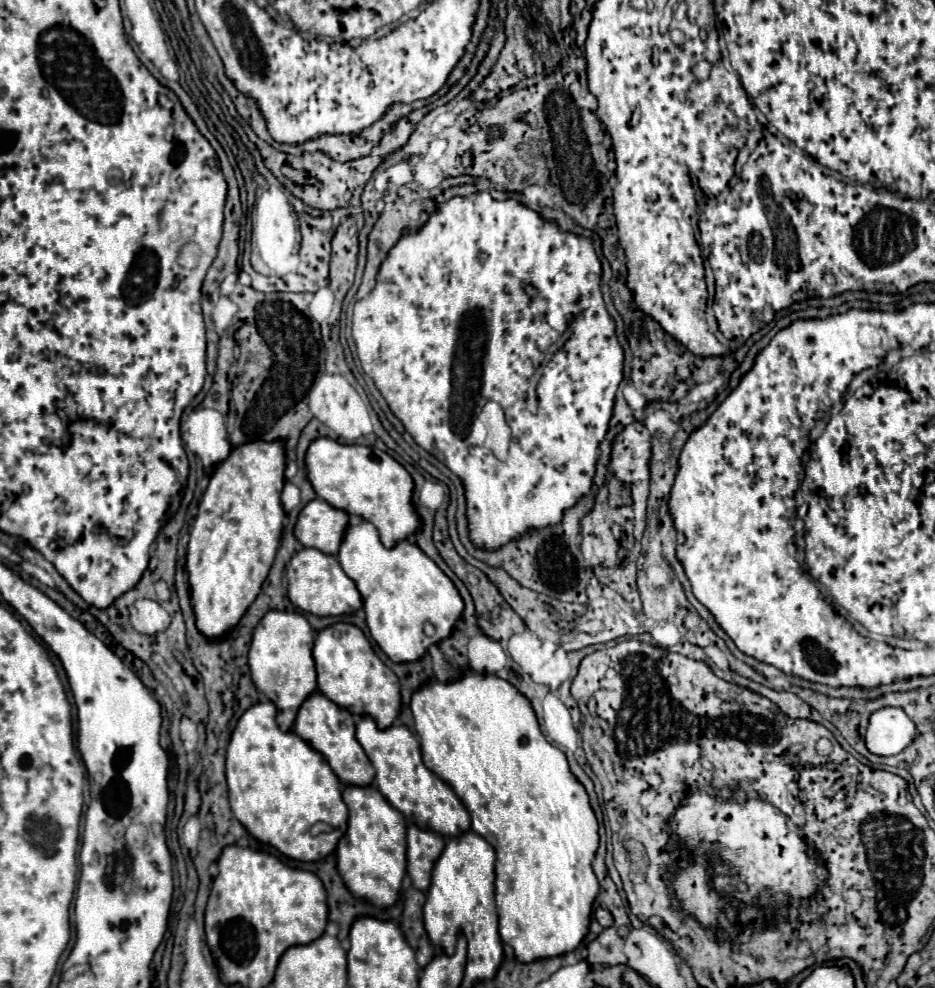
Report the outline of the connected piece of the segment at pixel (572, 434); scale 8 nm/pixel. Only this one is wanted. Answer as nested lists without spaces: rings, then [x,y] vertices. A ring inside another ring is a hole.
[[[478,193],[470,197],[454,197],[448,203],[440,205],[426,225],[414,233],[414,235],[402,235],[400,243],[392,247],[388,253],[388,259],[380,265],[378,283],[372,289],[370,295],[366,295],[362,301],[354,305],[354,325],[352,325],[352,337],[356,341],[358,359],[362,363],[362,369],[366,375],[372,377],[384,399],[388,401],[392,413],[404,423],[406,431],[414,437],[414,441],[424,447],[428,453],[438,457],[450,471],[454,471],[462,481],[466,489],[466,501],[468,501],[468,527],[472,535],[472,543],[476,547],[500,547],[500,543],[508,543],[508,539],[518,539],[528,529],[536,527],[548,527],[552,523],[560,523],[564,509],[572,507],[582,495],[586,495],[592,487],[592,475],[596,469],[596,457],[598,457],[598,445],[604,439],[608,431],[608,421],[612,417],[614,409],[614,395],[622,381],[622,361],[624,351],[618,345],[618,339],[614,335],[614,321],[608,315],[602,293],[600,293],[600,277],[602,277],[602,265],[600,259],[594,253],[594,245],[588,239],[562,233],[554,223],[544,221],[536,211],[520,205],[514,199],[508,201],[494,201],[488,193]],[[486,251],[488,259],[480,261],[478,253]],[[564,331],[570,331],[568,339],[554,351],[554,355],[548,359],[548,363],[542,367],[542,377],[536,385],[536,413],[528,411],[528,389],[530,389],[530,377],[540,369],[548,349],[552,343],[556,343]],[[486,401],[496,401],[506,411],[508,423],[512,427],[512,441],[510,441],[510,455],[506,461],[498,461],[490,449],[484,449],[484,437],[486,427],[478,423],[478,413],[482,411]]]

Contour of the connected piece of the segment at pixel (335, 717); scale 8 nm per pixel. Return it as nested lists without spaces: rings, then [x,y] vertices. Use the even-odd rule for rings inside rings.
[[[318,691],[312,693],[302,703],[296,723],[294,723],[294,733],[300,735],[308,745],[312,745],[318,753],[322,753],[326,757],[328,765],[332,767],[336,777],[342,781],[342,785],[366,787],[366,785],[372,785],[372,781],[374,781],[374,767],[372,767],[370,759],[364,755],[364,749],[360,747],[360,743],[356,741],[354,731],[356,731],[356,727],[354,727],[352,715]]]

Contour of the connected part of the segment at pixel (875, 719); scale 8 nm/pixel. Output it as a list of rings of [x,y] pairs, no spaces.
[[[882,707],[870,715],[866,747],[874,755],[898,755],[916,737],[916,725],[906,725],[900,707]]]

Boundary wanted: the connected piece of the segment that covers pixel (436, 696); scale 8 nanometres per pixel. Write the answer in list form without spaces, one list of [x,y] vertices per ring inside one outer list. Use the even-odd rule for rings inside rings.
[[[467,669],[454,683],[444,685],[440,681],[430,681],[412,697],[410,707],[412,707],[414,719],[416,719],[416,733],[420,737],[424,765],[454,789],[454,793],[460,797],[460,801],[472,815],[472,831],[476,835],[484,837],[496,849],[496,909],[498,909],[498,917],[500,917],[498,933],[500,933],[502,943],[506,943],[514,949],[514,955],[516,955],[516,959],[520,959],[520,963],[532,963],[532,959],[548,959],[548,957],[556,957],[556,955],[574,951],[580,945],[580,941],[584,939],[584,935],[588,933],[592,903],[600,891],[598,879],[590,865],[594,859],[594,853],[598,849],[598,821],[594,817],[594,811],[590,807],[584,787],[570,773],[566,755],[558,747],[554,747],[546,741],[528,699],[522,697],[514,685],[510,685],[508,681],[502,681],[498,677],[484,679],[482,675]]]

